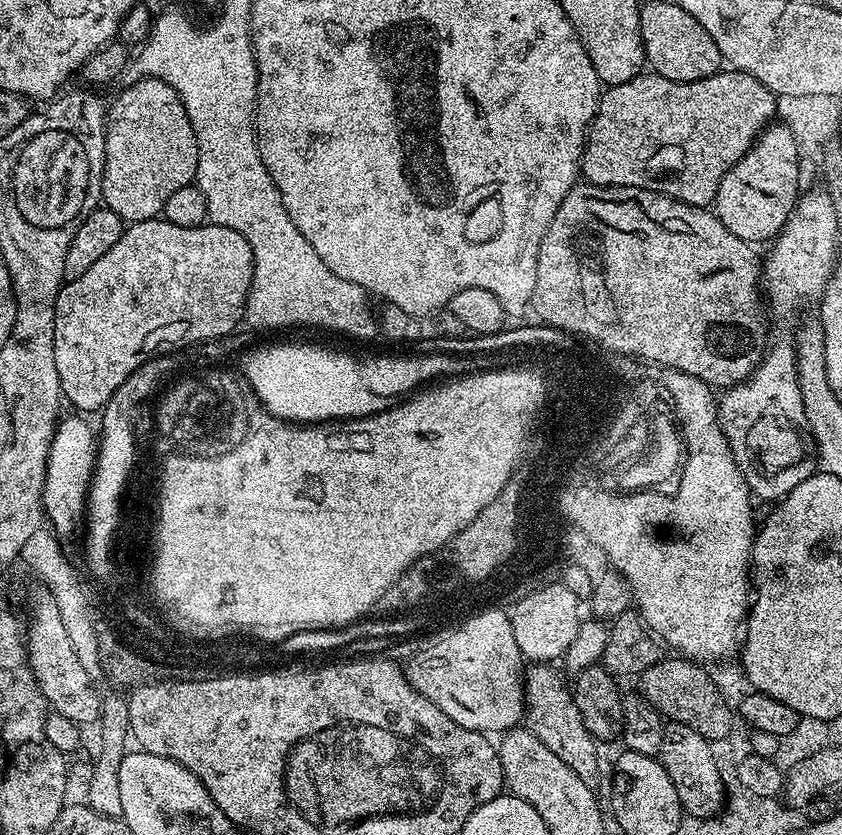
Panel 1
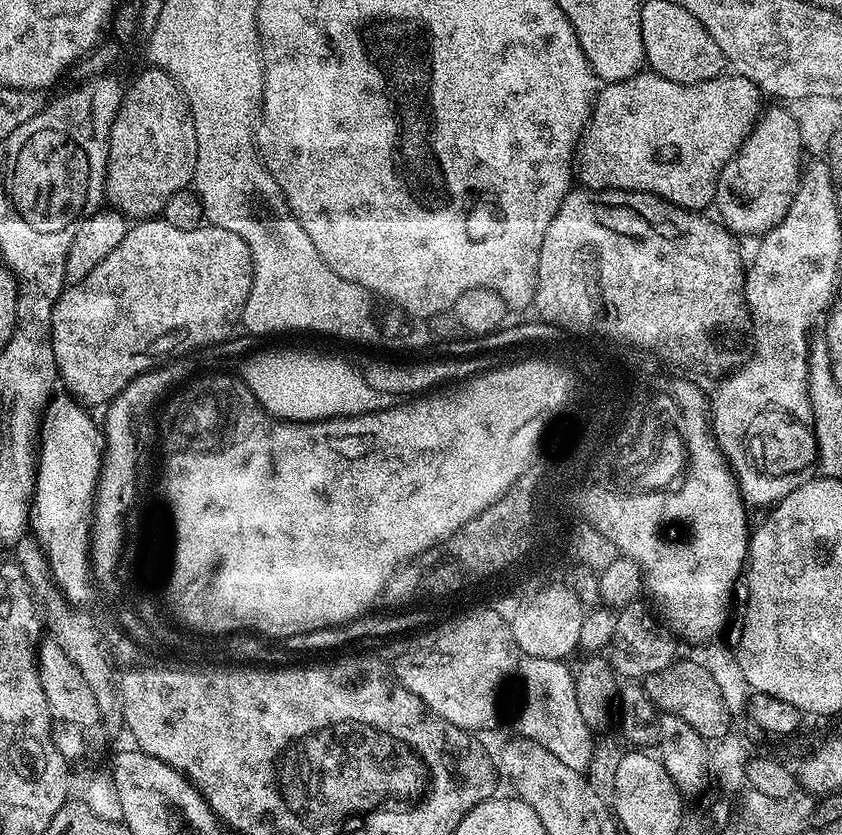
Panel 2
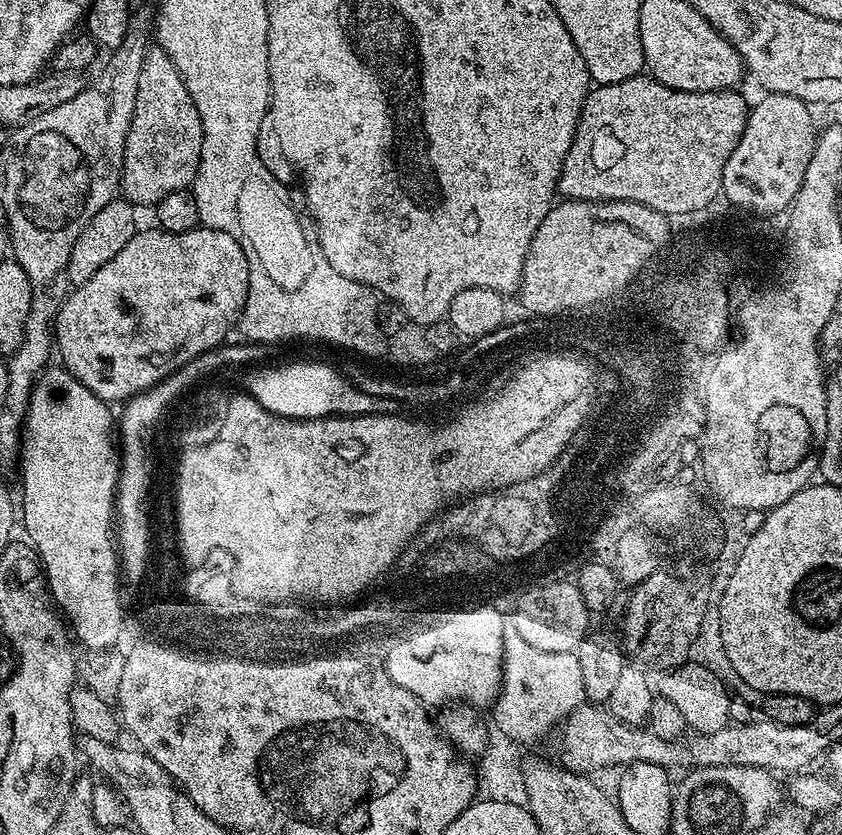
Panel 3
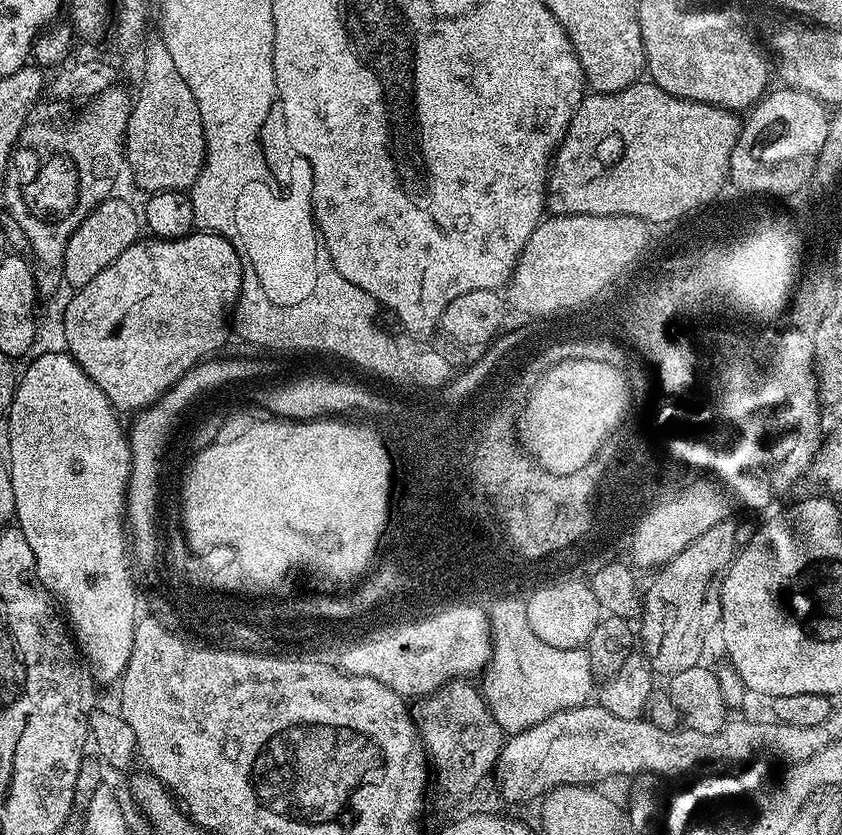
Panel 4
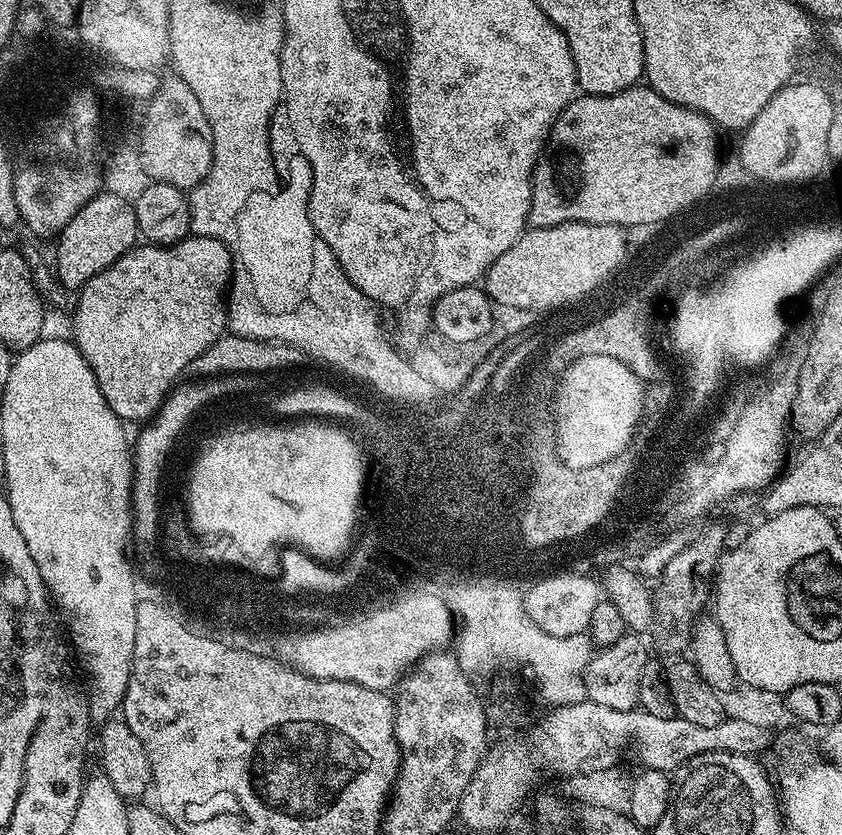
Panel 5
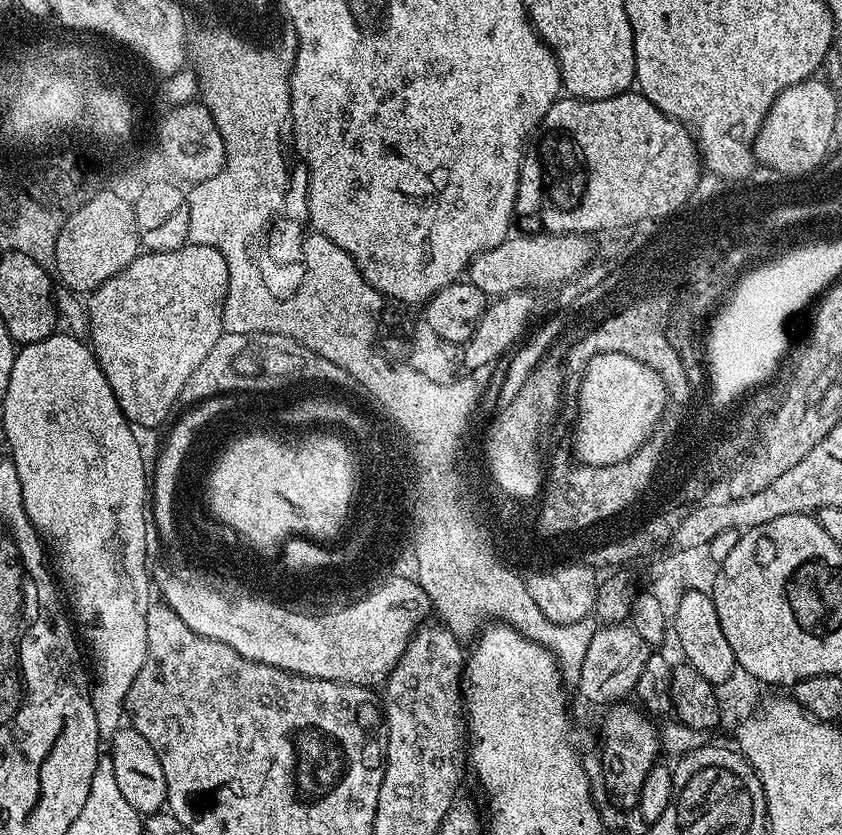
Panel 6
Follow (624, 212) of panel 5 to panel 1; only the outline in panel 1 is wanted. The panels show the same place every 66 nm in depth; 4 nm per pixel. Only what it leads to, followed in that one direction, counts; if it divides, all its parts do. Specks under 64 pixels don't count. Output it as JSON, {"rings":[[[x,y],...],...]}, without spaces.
{"rings":[[[645,70],[639,76],[630,78],[630,82],[622,82],[605,87],[600,94],[600,104],[596,107],[596,117],[588,126],[588,134],[584,142],[584,155],[580,157],[580,170],[583,179],[596,186],[630,186],[645,188],[648,191],[660,192],[672,199],[694,207],[707,209],[715,201],[718,186],[722,186],[722,178],[738,161],[740,161],[756,142],[756,137],[773,123],[778,112],[778,97],[758,78],[739,70],[721,70],[710,78],[698,78],[694,82],[674,82],[670,78],[662,78],[658,73]]]}

